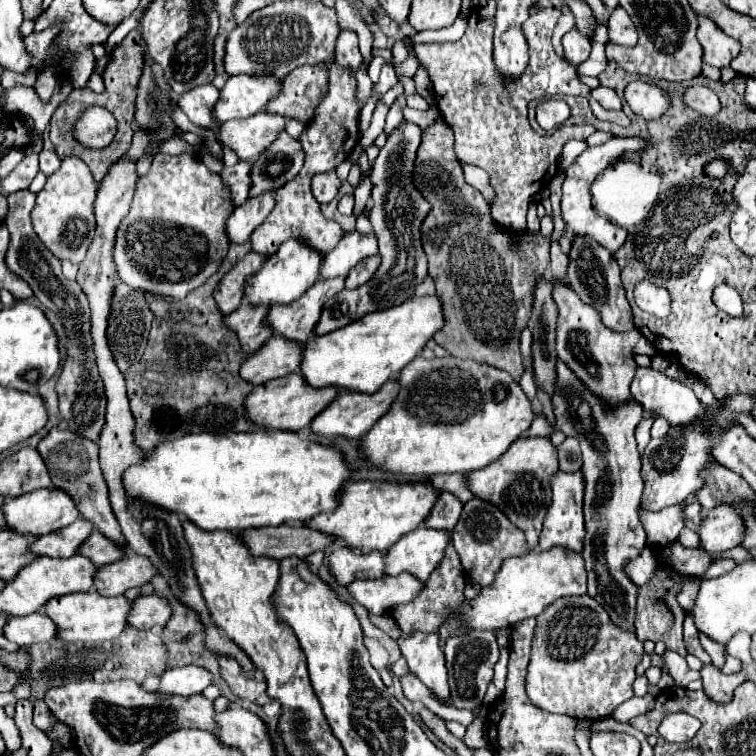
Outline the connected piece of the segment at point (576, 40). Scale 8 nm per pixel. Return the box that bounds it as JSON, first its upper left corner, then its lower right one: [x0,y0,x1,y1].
[562,27,590,65]

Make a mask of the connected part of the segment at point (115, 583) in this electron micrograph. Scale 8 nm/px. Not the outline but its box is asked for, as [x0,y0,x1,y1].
[94,553,156,597]

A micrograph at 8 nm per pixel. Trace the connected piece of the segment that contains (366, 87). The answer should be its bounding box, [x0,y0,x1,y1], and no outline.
[356,61,372,103]

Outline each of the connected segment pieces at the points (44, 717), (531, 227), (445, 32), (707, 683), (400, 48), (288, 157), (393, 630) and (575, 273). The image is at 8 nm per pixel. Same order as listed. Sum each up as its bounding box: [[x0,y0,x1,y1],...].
[[34,701,56,729],[526,201,540,233],[411,15,468,46],[702,665,746,703],[390,41,410,66],[250,131,304,197],[370,615,402,639],[568,237,634,333]]

